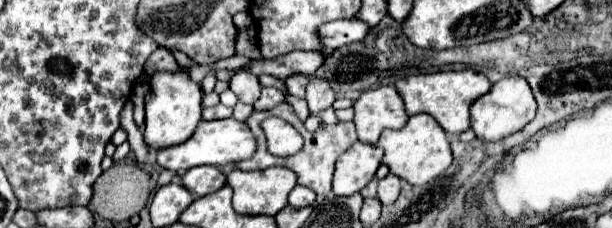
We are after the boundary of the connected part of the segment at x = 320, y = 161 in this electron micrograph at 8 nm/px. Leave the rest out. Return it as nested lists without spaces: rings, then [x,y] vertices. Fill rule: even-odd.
[[[282,102],[278,104],[276,108],[272,110],[266,110],[266,112],[252,112],[248,118],[246,118],[246,126],[252,130],[252,134],[256,136],[256,154],[248,160],[242,160],[242,162],[236,162],[236,168],[240,170],[262,170],[262,168],[270,168],[270,166],[284,166],[284,168],[290,168],[298,174],[298,184],[302,186],[308,186],[312,188],[316,194],[328,194],[330,188],[332,188],[332,174],[334,174],[334,162],[338,160],[338,156],[342,152],[346,152],[358,138],[356,138],[356,128],[354,128],[354,122],[336,122],[336,124],[320,124],[316,132],[308,132],[304,122],[294,114],[292,106],[288,102]],[[270,116],[278,116],[282,120],[286,120],[288,124],[292,124],[304,138],[304,146],[300,152],[296,152],[294,156],[286,156],[286,158],[280,158],[280,156],[274,156],[268,152],[266,148],[266,138],[264,138],[264,132],[260,128],[260,122],[264,118],[270,118]]]

